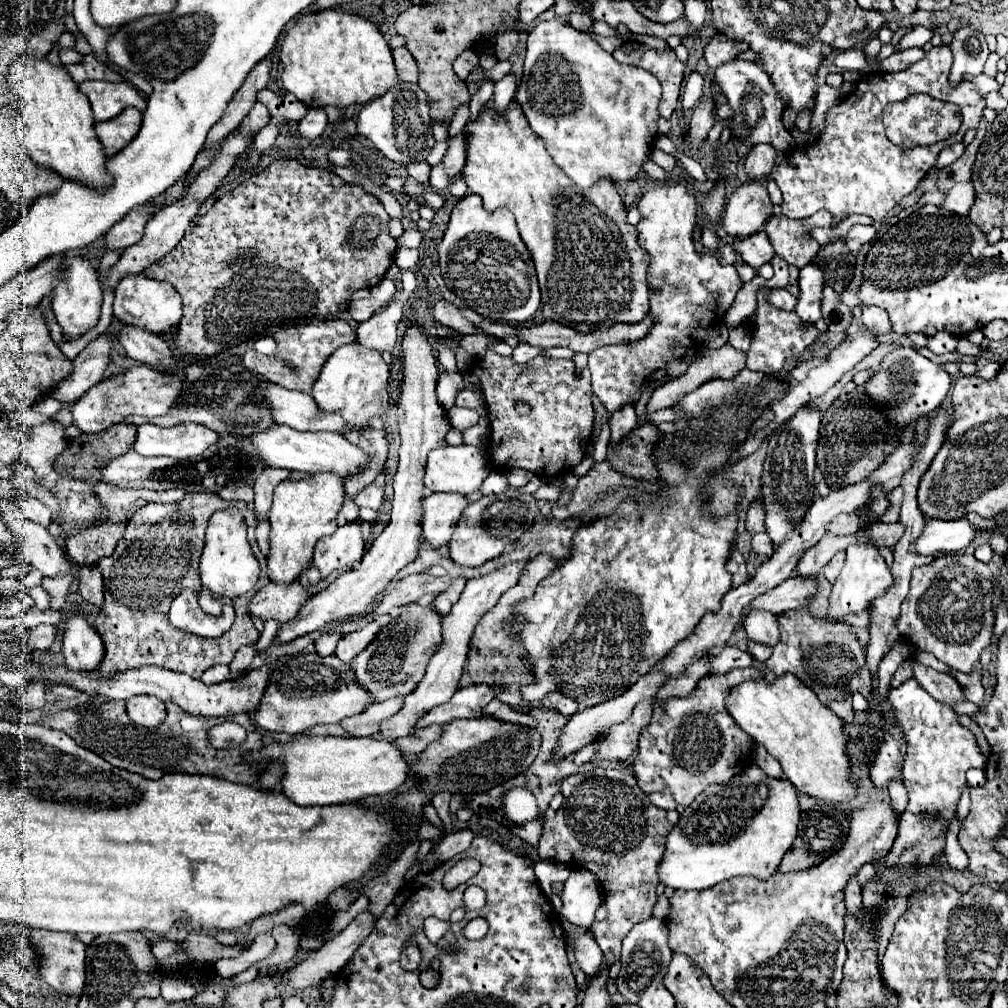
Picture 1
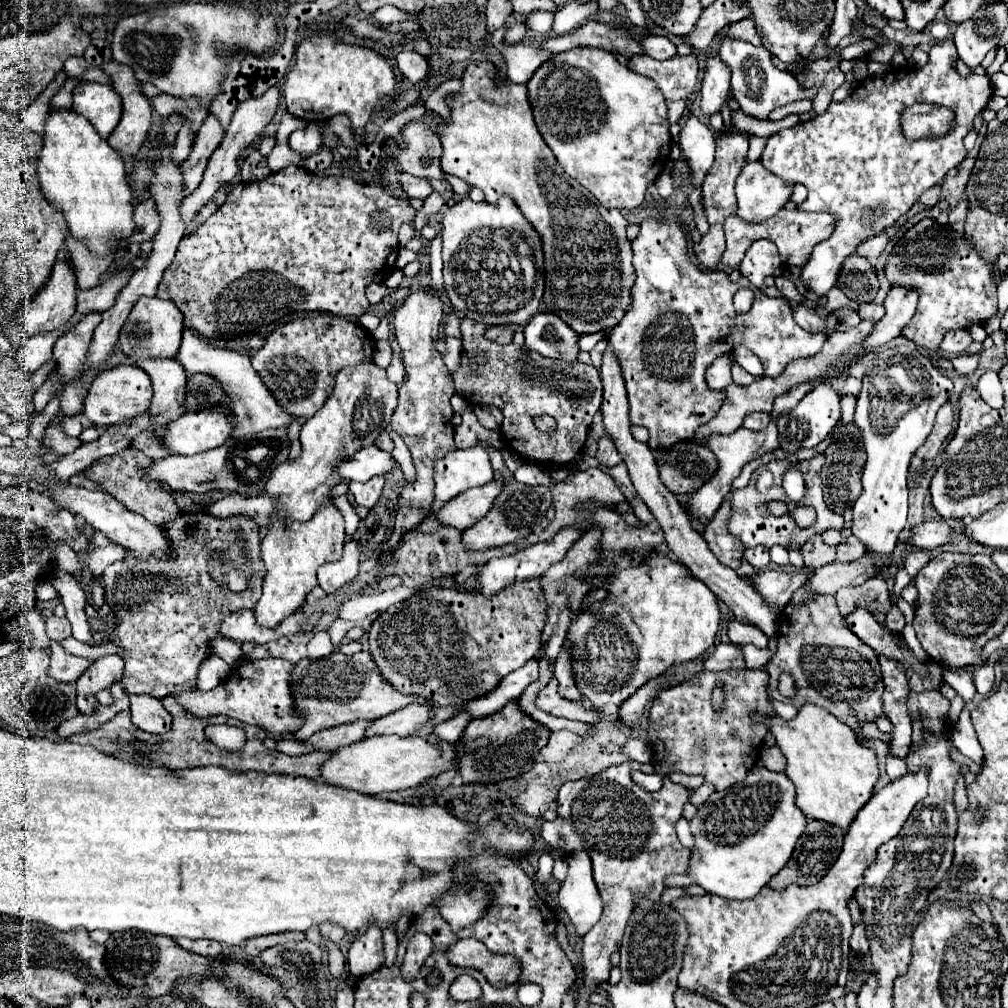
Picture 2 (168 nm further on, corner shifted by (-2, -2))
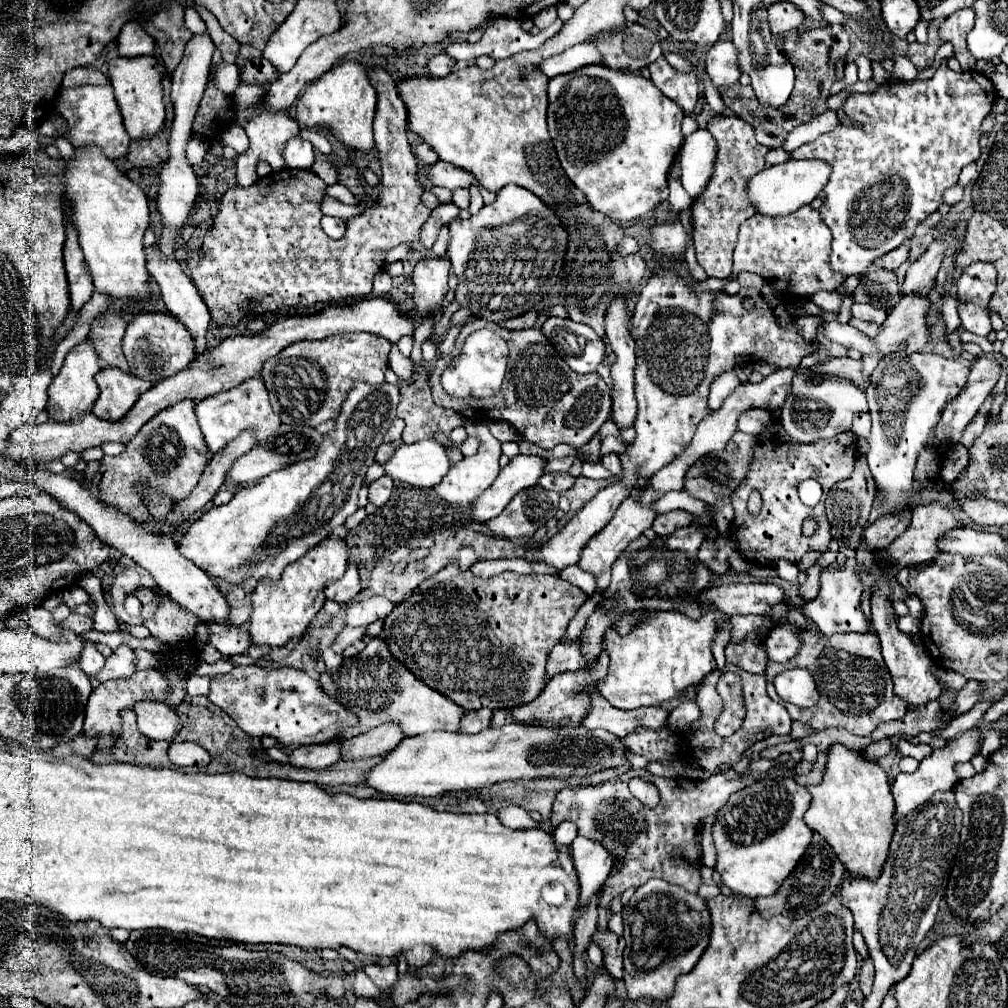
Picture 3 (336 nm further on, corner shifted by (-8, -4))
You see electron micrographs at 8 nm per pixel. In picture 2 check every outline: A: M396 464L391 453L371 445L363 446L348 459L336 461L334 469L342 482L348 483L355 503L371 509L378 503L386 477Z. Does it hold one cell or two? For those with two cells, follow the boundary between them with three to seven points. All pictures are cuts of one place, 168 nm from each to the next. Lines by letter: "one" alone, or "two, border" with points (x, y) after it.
A: two, border (386, 476), (384, 474), (376, 474), (366, 481), (350, 481), (348, 483)

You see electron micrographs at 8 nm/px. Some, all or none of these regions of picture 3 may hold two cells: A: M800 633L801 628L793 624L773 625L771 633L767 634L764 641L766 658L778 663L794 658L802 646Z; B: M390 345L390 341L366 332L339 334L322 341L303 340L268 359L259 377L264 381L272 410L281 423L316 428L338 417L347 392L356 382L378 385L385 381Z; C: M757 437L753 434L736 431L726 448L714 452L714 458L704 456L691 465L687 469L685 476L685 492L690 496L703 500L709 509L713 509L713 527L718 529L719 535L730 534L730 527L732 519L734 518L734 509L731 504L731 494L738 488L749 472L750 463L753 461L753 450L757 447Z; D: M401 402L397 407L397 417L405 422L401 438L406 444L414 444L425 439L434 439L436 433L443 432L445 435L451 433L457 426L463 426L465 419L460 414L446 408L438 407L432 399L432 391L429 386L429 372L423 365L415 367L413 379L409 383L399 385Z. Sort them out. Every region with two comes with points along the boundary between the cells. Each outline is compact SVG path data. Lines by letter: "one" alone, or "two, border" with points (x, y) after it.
A: one
B: one
C: one
D: one

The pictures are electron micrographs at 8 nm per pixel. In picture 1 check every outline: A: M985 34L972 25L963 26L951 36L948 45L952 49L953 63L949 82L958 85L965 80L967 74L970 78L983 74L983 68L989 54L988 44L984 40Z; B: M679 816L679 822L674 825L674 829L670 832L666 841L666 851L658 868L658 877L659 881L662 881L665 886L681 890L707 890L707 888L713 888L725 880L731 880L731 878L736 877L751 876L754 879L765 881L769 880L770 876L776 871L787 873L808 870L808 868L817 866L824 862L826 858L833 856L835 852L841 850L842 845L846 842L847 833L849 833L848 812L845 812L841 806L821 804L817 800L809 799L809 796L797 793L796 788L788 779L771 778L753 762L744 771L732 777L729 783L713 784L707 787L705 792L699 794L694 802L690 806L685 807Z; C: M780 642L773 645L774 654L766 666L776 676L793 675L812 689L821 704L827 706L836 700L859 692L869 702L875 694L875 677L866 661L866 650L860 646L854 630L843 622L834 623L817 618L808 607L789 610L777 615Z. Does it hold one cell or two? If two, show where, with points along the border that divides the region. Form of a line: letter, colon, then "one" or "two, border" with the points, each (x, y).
A: one
B: two, border (797, 793), (800, 809), (797, 833), (779, 863), (778, 870)
C: one

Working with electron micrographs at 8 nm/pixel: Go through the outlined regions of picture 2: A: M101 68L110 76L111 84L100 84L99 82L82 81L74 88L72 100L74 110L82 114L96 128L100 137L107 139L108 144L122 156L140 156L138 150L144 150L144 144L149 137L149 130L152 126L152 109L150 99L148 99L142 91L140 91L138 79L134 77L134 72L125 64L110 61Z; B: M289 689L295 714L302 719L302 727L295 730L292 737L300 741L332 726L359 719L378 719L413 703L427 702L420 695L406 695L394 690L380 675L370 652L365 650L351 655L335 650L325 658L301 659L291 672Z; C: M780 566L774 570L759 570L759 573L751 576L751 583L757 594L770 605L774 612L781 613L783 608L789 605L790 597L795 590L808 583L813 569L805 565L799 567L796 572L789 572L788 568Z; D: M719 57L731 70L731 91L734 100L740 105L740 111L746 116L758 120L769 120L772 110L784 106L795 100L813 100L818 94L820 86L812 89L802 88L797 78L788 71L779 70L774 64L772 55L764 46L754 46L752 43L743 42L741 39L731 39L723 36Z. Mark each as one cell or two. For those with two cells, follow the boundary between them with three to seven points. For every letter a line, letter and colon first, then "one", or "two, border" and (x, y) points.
A: two, border (111, 84), (121, 99), (121, 114), (117, 123), (108, 134), (107, 139)
B: one
C: one
D: one

